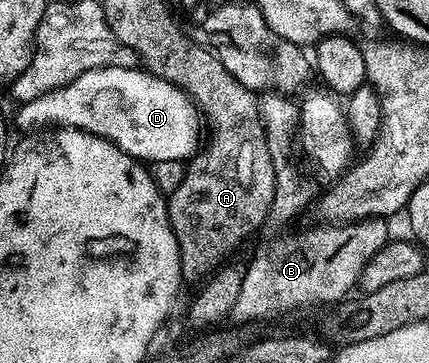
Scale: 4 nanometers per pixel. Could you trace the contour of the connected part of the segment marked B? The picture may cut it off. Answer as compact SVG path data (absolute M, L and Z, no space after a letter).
M369 218L367 220L357 220L355 222L340 222L337 223L335 226L328 226L332 228L312 228L309 230L309 232L300 232L297 234L297 236L268 236L265 238L264 241L260 244L260 249L256 252L256 257L253 258L252 261L247 261L246 267L244 269L244 277L242 278L242 290L238 290L238 302L234 302L234 306L232 307L230 316L231 319L236 319L238 323L240 324L248 324L251 322L251 320L276 320L279 318L279 316L284 316L287 314L287 312L296 312L299 310L299 308L312 308L315 306L315 304L330 304L329 306L335 305L337 302L343 301L345 297L348 295L347 292L351 290L353 287L354 289L357 287L357 284L360 280L360 274L362 270L365 268L365 266L370 262L370 258L374 258L374 254L378 254L378 250L382 250L384 248L384 245L388 243L390 239L390 233L388 233L388 224L389 221L384 218Z

